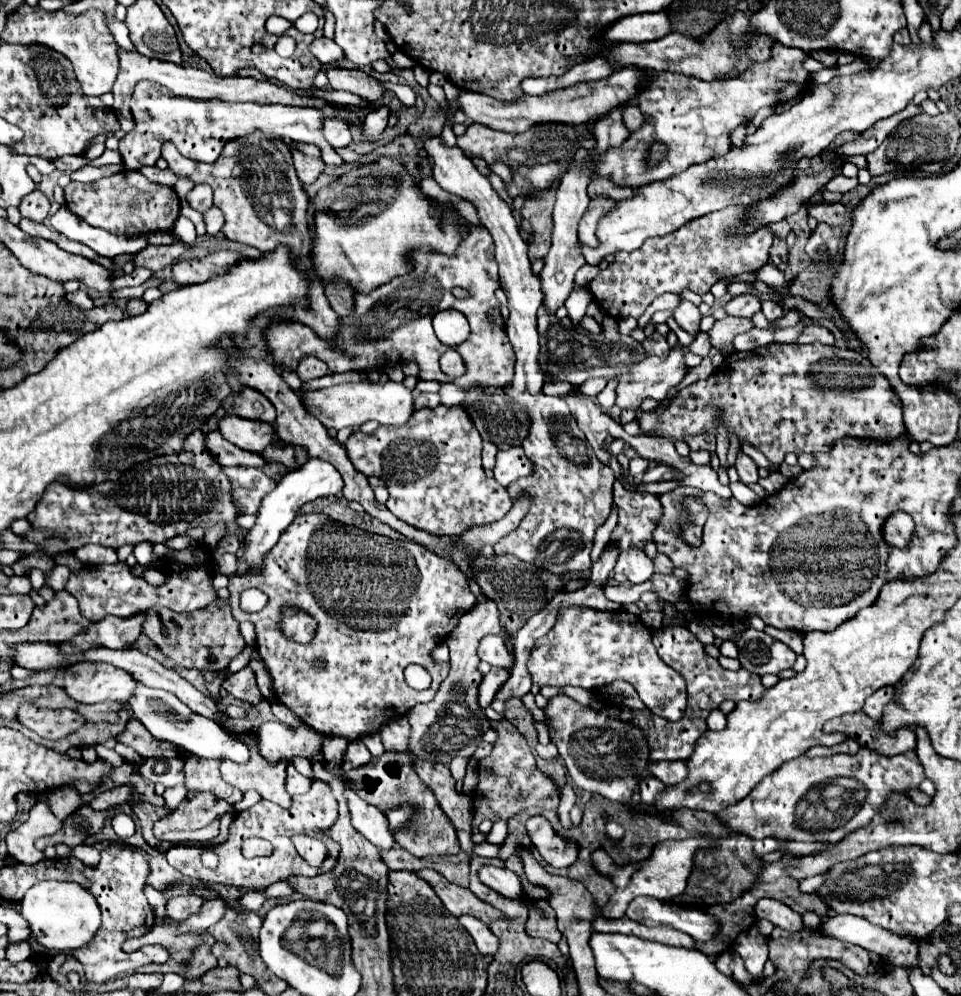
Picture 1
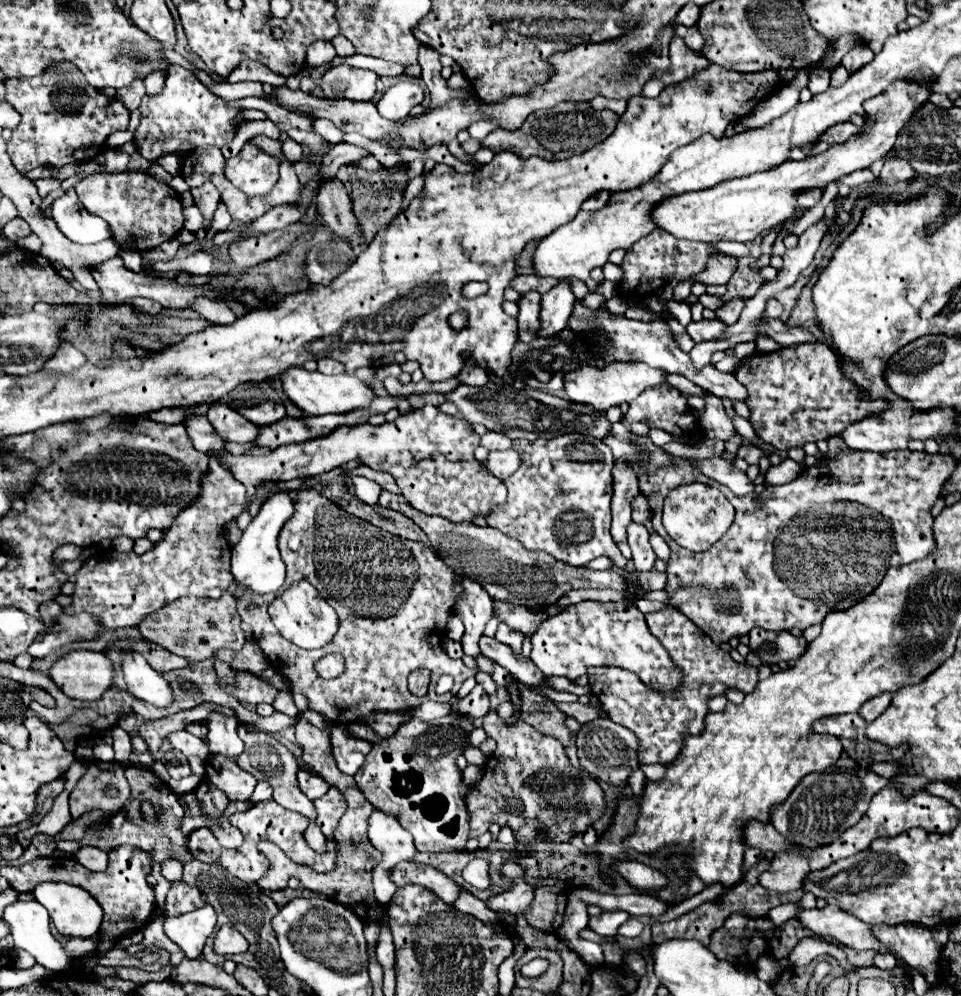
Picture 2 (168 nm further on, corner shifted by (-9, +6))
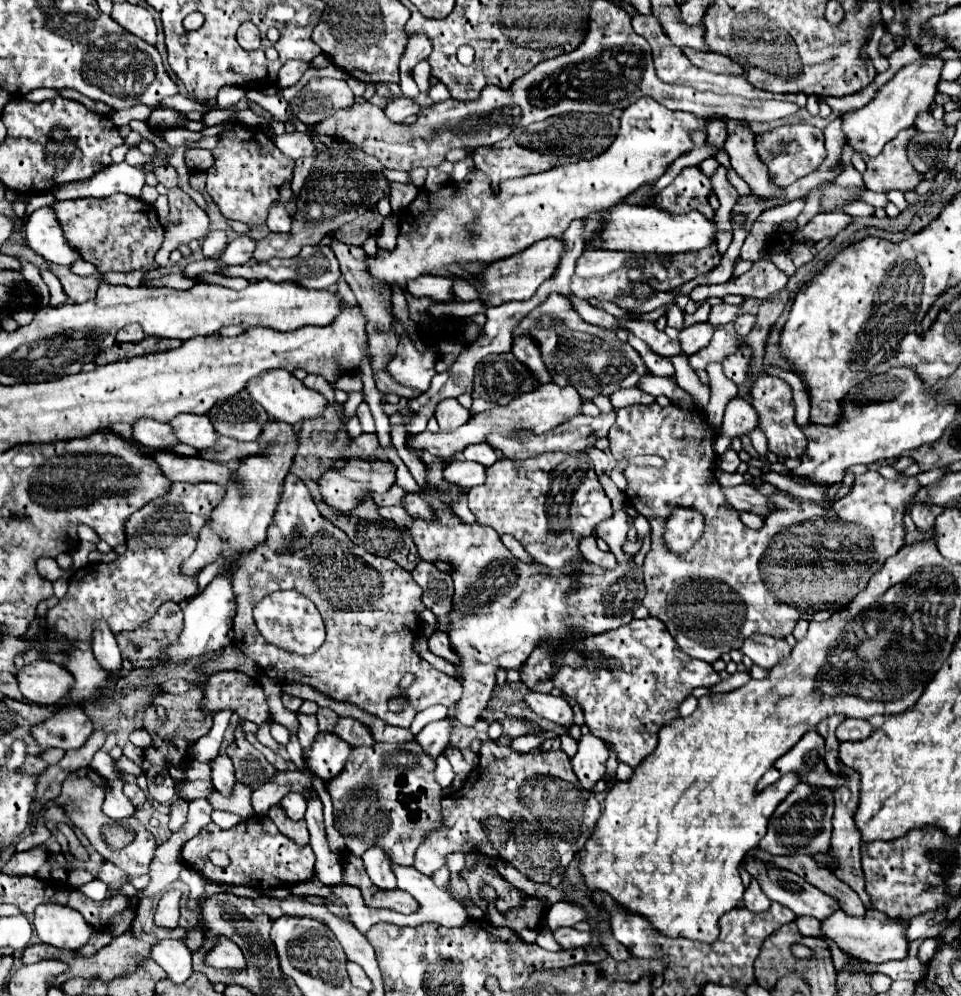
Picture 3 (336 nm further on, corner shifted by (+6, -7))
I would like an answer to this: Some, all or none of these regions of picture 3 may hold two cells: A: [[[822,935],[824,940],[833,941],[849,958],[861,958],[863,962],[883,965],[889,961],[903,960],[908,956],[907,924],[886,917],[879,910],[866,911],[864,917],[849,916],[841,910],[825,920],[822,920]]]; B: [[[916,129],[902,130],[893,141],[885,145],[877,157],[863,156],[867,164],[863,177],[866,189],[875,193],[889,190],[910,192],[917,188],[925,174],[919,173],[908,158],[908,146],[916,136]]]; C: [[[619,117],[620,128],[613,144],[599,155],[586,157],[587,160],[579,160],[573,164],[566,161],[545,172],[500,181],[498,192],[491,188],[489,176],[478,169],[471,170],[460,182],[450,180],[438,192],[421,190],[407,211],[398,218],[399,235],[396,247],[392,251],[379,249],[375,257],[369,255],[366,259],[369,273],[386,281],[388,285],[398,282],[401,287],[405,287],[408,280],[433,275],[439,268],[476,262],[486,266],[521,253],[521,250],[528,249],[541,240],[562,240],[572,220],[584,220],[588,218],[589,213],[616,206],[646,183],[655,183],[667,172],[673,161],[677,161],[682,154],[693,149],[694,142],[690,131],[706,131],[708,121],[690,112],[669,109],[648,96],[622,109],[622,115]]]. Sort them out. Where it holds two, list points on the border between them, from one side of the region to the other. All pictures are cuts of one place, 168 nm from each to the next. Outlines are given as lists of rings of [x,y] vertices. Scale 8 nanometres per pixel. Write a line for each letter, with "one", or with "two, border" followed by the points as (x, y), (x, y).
A: one
B: one
C: one

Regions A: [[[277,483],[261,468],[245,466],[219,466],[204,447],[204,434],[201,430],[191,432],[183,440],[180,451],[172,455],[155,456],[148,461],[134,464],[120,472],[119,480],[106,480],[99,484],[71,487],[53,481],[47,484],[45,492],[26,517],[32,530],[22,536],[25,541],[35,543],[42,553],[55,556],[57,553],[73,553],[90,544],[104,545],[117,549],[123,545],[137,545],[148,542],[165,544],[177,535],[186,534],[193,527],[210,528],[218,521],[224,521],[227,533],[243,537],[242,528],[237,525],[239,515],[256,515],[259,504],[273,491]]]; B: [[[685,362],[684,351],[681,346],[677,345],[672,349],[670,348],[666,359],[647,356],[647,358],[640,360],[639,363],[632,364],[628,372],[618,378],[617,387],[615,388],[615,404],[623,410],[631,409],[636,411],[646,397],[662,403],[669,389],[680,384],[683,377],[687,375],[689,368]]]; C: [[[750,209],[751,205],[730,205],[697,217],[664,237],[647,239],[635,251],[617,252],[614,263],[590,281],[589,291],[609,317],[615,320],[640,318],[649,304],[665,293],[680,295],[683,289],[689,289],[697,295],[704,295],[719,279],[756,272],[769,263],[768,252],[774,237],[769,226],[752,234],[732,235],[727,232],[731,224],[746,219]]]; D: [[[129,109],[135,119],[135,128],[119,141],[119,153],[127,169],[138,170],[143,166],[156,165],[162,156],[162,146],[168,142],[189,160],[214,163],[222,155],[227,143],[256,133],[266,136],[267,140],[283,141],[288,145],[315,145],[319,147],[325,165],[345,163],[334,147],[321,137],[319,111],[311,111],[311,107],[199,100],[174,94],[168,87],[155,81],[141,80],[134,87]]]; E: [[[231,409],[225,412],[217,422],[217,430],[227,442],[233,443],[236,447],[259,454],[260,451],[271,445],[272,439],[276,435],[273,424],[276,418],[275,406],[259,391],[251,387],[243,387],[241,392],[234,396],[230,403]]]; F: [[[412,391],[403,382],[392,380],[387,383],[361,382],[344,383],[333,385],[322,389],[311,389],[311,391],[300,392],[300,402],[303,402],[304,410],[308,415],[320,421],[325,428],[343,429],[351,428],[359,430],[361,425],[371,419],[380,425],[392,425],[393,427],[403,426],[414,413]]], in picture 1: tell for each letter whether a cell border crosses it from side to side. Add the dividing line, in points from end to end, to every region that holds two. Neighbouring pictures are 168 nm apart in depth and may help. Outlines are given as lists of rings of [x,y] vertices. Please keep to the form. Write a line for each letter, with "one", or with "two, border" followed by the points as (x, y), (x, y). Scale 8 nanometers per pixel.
A: two, border (222, 466), (222, 472), (229, 483), (230, 498), (238, 515)
B: one
C: one
D: one
E: two, border (228, 412), (242, 418), (267, 422), (272, 425)
F: one

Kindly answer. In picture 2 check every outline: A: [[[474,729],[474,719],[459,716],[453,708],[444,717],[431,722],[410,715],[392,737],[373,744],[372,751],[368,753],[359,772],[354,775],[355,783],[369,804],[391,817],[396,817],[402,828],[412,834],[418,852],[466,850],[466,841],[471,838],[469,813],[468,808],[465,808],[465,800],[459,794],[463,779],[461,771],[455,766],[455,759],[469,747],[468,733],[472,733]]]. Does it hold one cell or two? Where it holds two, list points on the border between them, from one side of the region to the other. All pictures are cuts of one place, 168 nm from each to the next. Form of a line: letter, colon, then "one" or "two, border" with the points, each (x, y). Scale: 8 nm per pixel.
A: one

